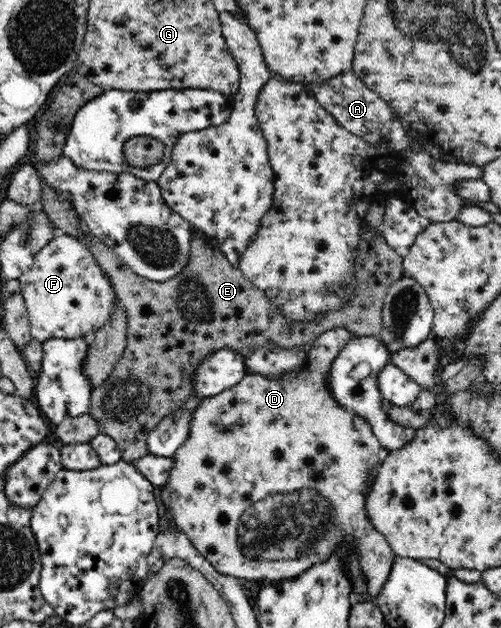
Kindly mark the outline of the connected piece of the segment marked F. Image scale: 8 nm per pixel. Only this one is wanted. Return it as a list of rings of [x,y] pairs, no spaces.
[[[63,232],[56,233],[56,236],[34,255],[33,265],[17,279],[21,286],[19,292],[27,306],[31,335],[41,343],[48,338],[80,336],[90,339],[92,334],[109,319],[111,303],[117,298],[111,281],[106,280],[103,268],[98,264],[88,245]]]

